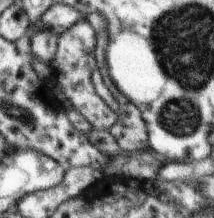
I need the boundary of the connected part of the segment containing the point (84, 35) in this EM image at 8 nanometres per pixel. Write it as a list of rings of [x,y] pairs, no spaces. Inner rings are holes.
[[[80,19],[66,33],[59,36],[55,60],[51,62],[50,66],[57,72],[58,83],[73,108],[76,108],[94,129],[108,131],[119,120],[119,115],[94,92],[94,86],[90,82],[90,76],[92,76],[90,72],[97,68],[97,60],[94,60],[96,45],[97,36],[93,26],[87,19]]]

